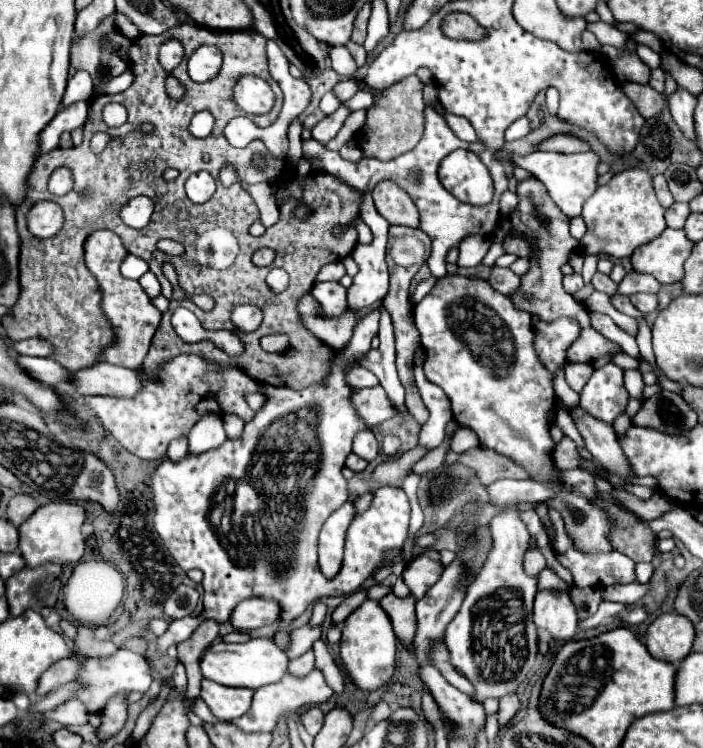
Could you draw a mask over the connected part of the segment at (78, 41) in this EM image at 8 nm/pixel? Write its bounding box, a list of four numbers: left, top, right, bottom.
[72,13,128,83]

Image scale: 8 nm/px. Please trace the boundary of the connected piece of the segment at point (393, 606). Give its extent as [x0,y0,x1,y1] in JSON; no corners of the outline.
[380,593,416,647]

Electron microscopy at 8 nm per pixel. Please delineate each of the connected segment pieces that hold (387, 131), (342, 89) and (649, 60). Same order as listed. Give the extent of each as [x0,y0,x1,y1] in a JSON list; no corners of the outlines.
[[358,75,424,159],[334,79,360,103],[630,35,660,69]]

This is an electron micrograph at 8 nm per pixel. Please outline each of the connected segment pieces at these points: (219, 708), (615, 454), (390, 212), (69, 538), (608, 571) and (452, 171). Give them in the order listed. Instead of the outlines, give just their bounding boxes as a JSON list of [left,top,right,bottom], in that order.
[[200,679,252,721],[572,405,634,477],[374,181,420,227],[20,503,86,567],[552,509,636,587],[438,151,494,205]]

